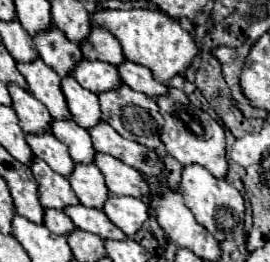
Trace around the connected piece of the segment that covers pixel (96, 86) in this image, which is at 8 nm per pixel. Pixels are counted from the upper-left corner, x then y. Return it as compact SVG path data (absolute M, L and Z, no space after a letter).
M81 60L71 74L83 88L101 94L107 90L117 90L123 80L119 76L119 70L107 62L89 62L89 60Z

